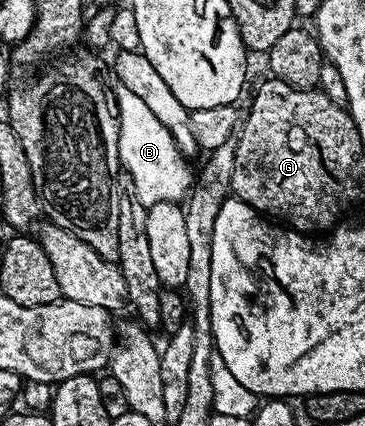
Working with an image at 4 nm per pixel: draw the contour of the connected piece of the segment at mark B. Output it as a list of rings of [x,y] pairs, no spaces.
[[[117,86],[114,91],[114,107],[120,121],[118,137],[118,158],[125,167],[127,178],[134,185],[136,200],[143,207],[150,208],[156,203],[174,203],[183,200],[194,186],[194,178],[188,172],[189,160],[180,154],[174,137],[150,113],[146,101],[141,101],[138,93]]]

